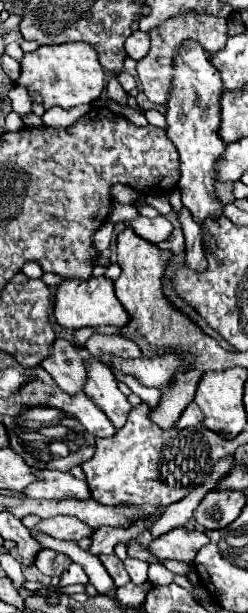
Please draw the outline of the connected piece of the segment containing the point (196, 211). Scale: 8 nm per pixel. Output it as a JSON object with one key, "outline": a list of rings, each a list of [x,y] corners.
{"outline":[[[185,40],[173,56],[173,80],[165,102],[165,118],[167,136],[175,144],[181,162],[181,200],[201,228],[207,218],[221,218],[225,210],[225,204],[215,196],[217,164],[227,148],[225,140],[217,134],[217,128],[221,126],[221,94],[223,80],[217,68],[209,62],[207,52],[201,44]]]}

